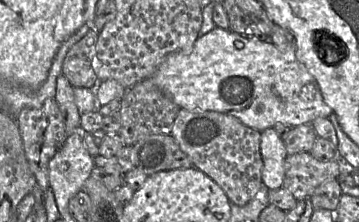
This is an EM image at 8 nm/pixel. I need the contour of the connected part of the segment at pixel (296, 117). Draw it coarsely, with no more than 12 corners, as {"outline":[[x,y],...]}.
{"outline":[[217,26],[150,78],[180,108],[261,132],[283,187],[273,126],[333,112],[295,50]]}

